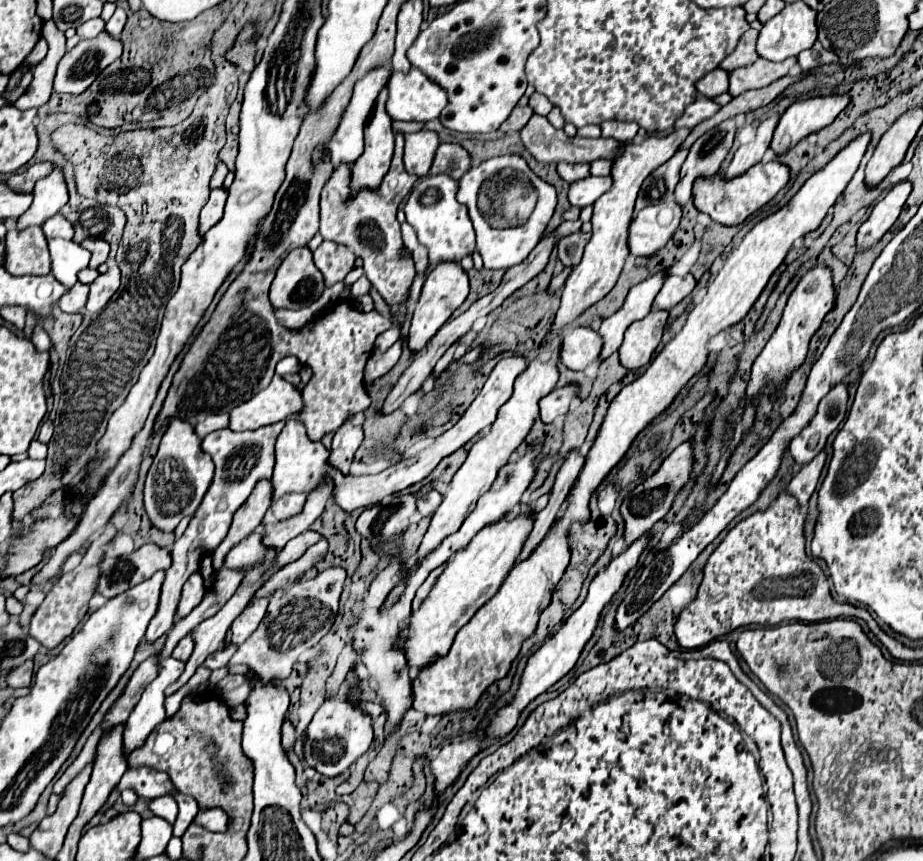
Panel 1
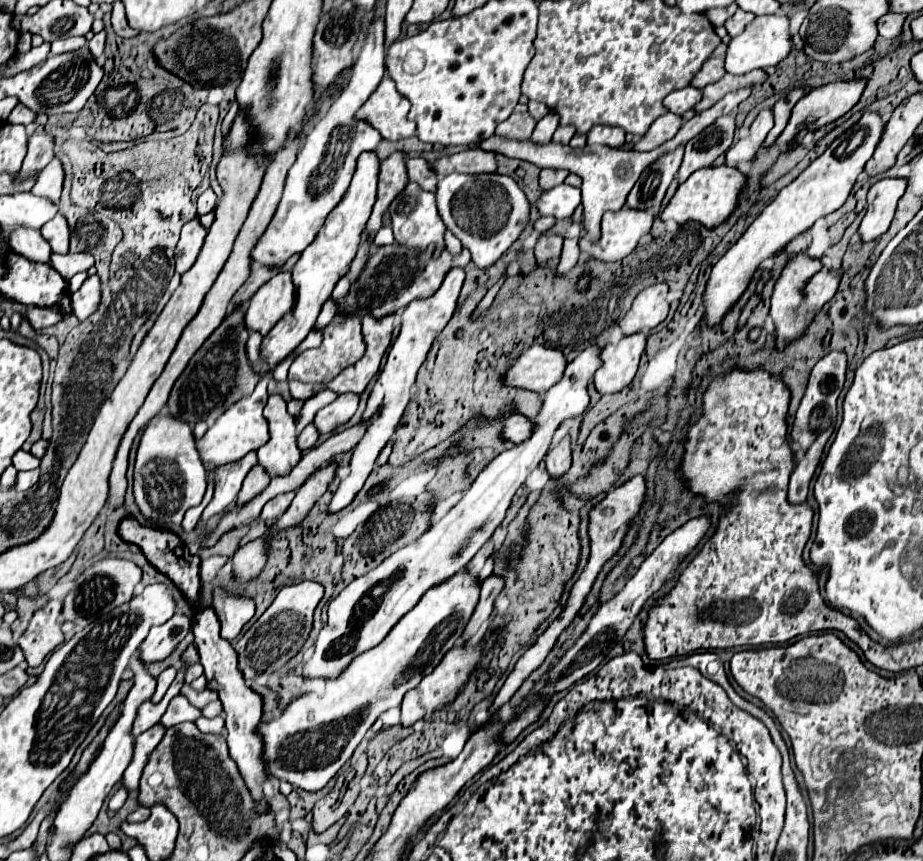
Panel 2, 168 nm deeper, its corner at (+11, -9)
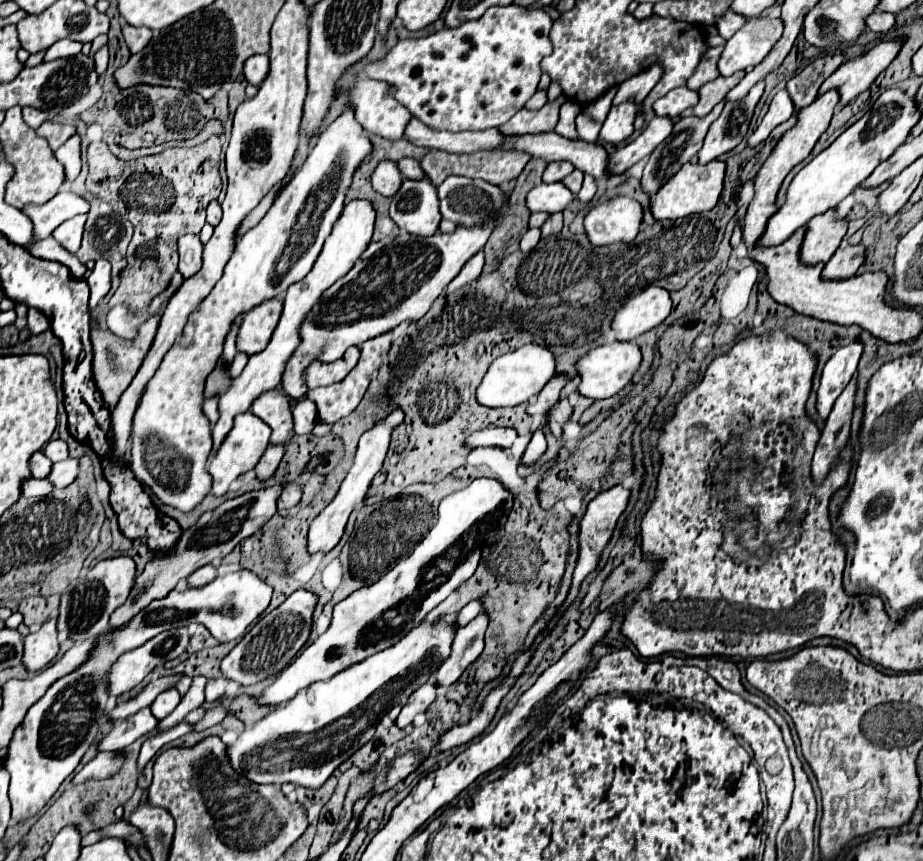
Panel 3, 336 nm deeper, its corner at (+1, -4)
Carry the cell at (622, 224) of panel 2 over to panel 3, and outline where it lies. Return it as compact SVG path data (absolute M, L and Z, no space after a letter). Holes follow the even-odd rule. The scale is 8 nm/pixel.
M615 197L593 207L585 217L589 241L597 247L611 243L631 243L643 223L643 207L629 197Z

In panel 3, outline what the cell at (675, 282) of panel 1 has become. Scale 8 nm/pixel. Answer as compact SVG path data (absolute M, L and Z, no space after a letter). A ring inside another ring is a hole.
M651 285L643 293L631 297L611 323L619 341L633 341L645 331L663 323L673 309L673 301L667 289Z

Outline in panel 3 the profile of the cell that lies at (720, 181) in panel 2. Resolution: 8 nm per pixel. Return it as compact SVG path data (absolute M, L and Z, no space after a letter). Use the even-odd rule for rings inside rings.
M711 161L707 165L687 163L671 181L667 181L657 191L657 195L651 197L651 207L653 207L655 219L659 219L659 221L679 219L679 217L687 217L687 215L693 215L693 213L711 211L719 203L719 197L723 193L725 167L727 167L725 161Z

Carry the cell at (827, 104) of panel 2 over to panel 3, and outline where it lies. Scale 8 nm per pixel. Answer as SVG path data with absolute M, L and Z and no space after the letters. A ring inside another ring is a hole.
M903 39L883 41L883 43L875 45L871 51L867 51L865 55L843 63L829 79L825 79L825 83L819 87L817 95L837 89L841 105L853 103L863 91L867 91L875 83L875 79L883 73L883 69L887 69L891 65L891 61L899 53L901 43L903 43Z

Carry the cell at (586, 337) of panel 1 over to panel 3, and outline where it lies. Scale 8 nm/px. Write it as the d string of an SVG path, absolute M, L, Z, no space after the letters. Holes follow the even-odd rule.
M535 343L523 345L517 351L505 353L491 363L487 375L477 387L477 401L485 407L513 407L525 403L531 397L539 395L539 391L547 385L553 373L555 373L555 355L547 347Z

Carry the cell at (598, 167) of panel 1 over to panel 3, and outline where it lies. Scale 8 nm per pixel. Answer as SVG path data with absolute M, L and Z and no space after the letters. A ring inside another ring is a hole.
M575 169L571 175L567 175L567 177L563 179L563 183L565 183L573 193L579 193L579 189L581 189L581 185L583 185L583 171Z

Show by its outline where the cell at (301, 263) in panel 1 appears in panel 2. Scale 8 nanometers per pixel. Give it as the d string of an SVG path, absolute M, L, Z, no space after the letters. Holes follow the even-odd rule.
M289 272L275 274L249 300L245 310L245 324L251 332L265 336L295 304L295 288Z

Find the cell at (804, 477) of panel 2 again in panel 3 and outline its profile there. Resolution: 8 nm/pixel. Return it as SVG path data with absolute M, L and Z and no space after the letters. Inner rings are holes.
M857 375L849 381L845 391L839 395L839 399L833 405L833 411L829 419L825 421L825 427L821 431L813 463L811 463L811 479L813 485L821 485L837 459L839 451L845 447L851 431L851 413L853 413L853 397L857 387Z

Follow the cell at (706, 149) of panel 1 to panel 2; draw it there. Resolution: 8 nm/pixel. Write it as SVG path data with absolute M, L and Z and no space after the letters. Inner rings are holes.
M735 112L725 114L713 122L713 126L705 128L697 138L685 144L685 158L677 172L679 182L685 182L695 170L711 166L717 156L729 150L735 134Z

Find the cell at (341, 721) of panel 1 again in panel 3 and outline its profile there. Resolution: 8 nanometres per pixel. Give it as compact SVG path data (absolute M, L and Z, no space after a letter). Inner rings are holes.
M425 619L389 649L303 689L229 745L235 771L253 783L295 783L319 789L343 761L371 741L375 727L391 707L407 701L413 691L435 677L439 665L451 653L455 633L455 621Z

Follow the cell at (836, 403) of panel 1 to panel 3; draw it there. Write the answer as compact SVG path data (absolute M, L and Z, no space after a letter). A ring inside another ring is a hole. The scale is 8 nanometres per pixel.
M855 341L847 347L839 347L825 363L821 373L821 385L817 391L817 403L815 403L817 415L821 419L829 417L835 399L843 393L853 373L857 371L857 361L861 357L861 351L863 351L863 345Z

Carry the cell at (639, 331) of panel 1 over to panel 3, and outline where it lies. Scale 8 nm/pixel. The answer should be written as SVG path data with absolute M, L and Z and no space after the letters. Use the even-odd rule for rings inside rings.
M613 341L603 347L591 349L587 355L583 355L577 361L577 369L581 375L579 393L591 399L607 399L625 389L625 385L631 383L633 375L637 373L641 365L641 349L635 341Z

